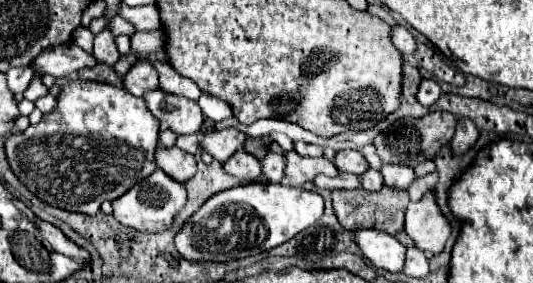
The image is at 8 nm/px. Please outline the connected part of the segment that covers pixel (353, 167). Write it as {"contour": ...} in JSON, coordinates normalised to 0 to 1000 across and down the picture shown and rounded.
{"contour":[[[644,527],[629,548],[629,590],[636,604],[651,604],[651,611],[666,611],[666,618],[677,618],[692,597],[685,555],[674,541],[674,534],[662,534],[662,527]]]}

